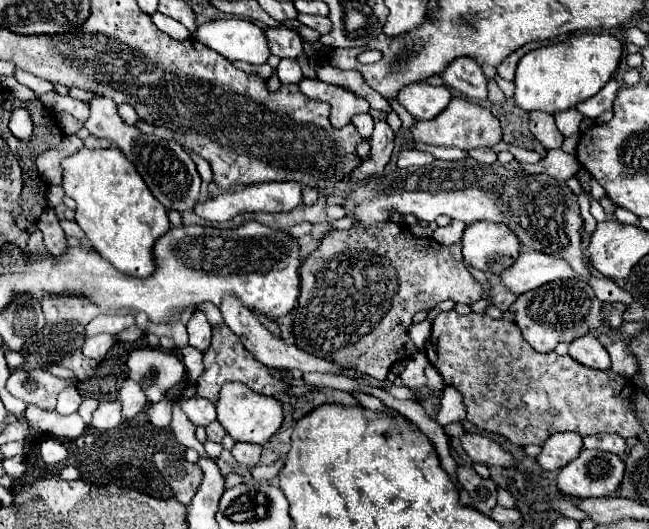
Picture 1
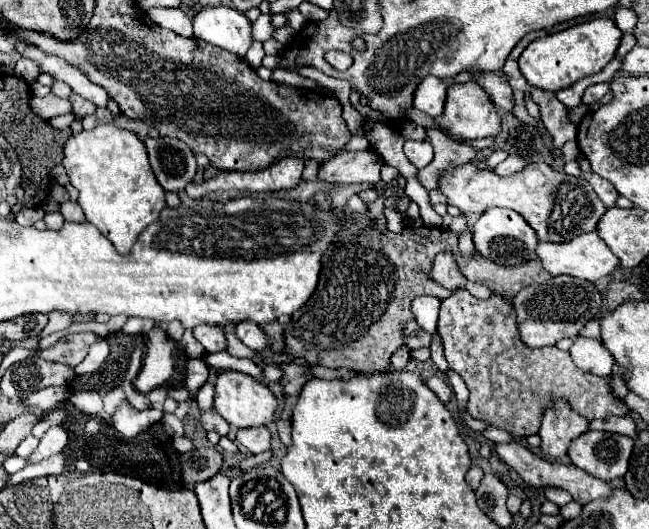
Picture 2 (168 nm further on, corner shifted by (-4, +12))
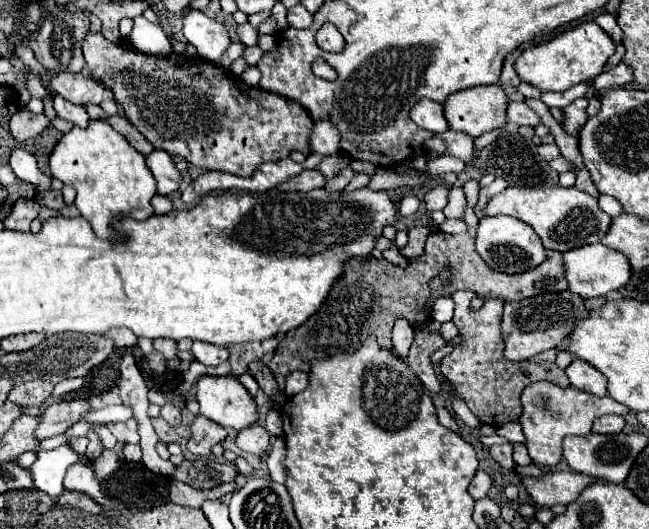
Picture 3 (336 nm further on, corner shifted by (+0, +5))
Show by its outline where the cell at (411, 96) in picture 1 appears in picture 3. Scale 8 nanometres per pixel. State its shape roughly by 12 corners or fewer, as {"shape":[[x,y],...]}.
{"shape":[[419,99],[411,119],[431,131],[449,129],[443,105]]}

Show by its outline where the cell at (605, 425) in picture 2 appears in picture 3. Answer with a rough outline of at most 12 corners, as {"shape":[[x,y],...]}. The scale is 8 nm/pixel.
{"shape":[[603,415],[593,423],[593,433],[621,433],[625,419]]}

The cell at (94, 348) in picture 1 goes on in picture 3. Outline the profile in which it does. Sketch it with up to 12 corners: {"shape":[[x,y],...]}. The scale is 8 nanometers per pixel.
{"shape":[[85,377],[65,379],[55,385],[53,397],[77,391]]}

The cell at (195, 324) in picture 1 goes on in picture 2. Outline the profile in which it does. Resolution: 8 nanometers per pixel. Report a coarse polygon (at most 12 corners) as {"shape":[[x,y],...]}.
{"shape":[[205,324],[193,330],[207,352],[227,350],[223,328]]}

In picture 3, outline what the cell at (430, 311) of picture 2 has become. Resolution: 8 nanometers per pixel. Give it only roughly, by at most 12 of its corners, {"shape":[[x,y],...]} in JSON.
{"shape":[[439,297],[431,317],[439,323],[451,321],[453,301]]}

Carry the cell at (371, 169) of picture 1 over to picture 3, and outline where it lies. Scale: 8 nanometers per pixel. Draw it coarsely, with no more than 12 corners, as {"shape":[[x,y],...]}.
{"shape":[[305,169],[281,183],[281,191],[307,193],[323,189],[327,177],[317,169]]}

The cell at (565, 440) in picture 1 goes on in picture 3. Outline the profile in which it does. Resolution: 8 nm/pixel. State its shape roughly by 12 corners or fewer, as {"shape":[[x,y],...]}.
{"shape":[[549,381],[525,387],[521,427],[533,463],[561,461],[567,435],[627,415],[609,395]]}

